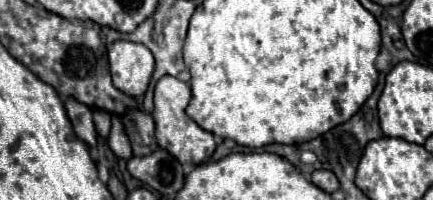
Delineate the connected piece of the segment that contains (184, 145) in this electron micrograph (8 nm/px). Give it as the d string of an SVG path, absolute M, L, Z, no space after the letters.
M163 76L155 86L155 128L157 128L157 144L169 150L181 164L199 164L209 158L215 150L215 140L211 132L199 128L187 114L185 108L191 100L191 88L187 82L177 80L175 76Z

